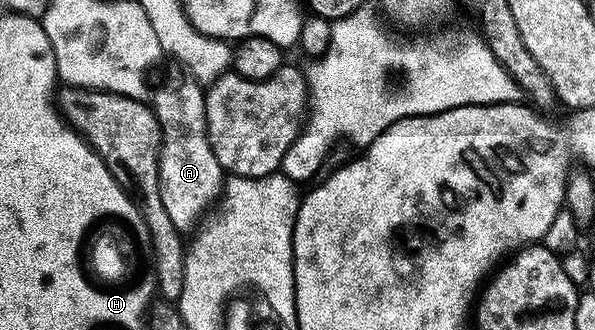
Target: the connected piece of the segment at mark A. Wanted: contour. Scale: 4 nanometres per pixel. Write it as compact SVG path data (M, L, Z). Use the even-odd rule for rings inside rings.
M187 79L181 85L168 85L156 93L154 108L164 142L160 148L160 186L162 204L170 214L174 227L188 235L197 228L198 222L219 202L226 184L226 174L212 150L208 138L208 120L206 119L206 89L203 84Z

